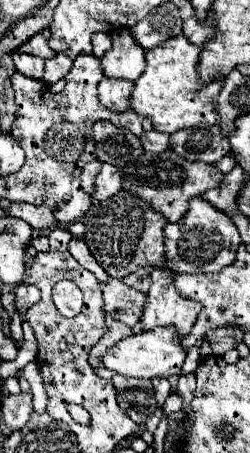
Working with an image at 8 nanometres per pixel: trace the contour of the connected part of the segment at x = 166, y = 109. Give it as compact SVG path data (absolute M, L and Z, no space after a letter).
M183 35L171 37L157 47L145 53L145 71L135 81L135 89L129 99L129 107L151 119L153 129L159 133L175 133L179 129L189 129L199 123L217 125L219 113L215 111L215 99L221 91L223 79L213 81L213 85L205 85L205 89L197 91L197 61L199 47L185 41Z

